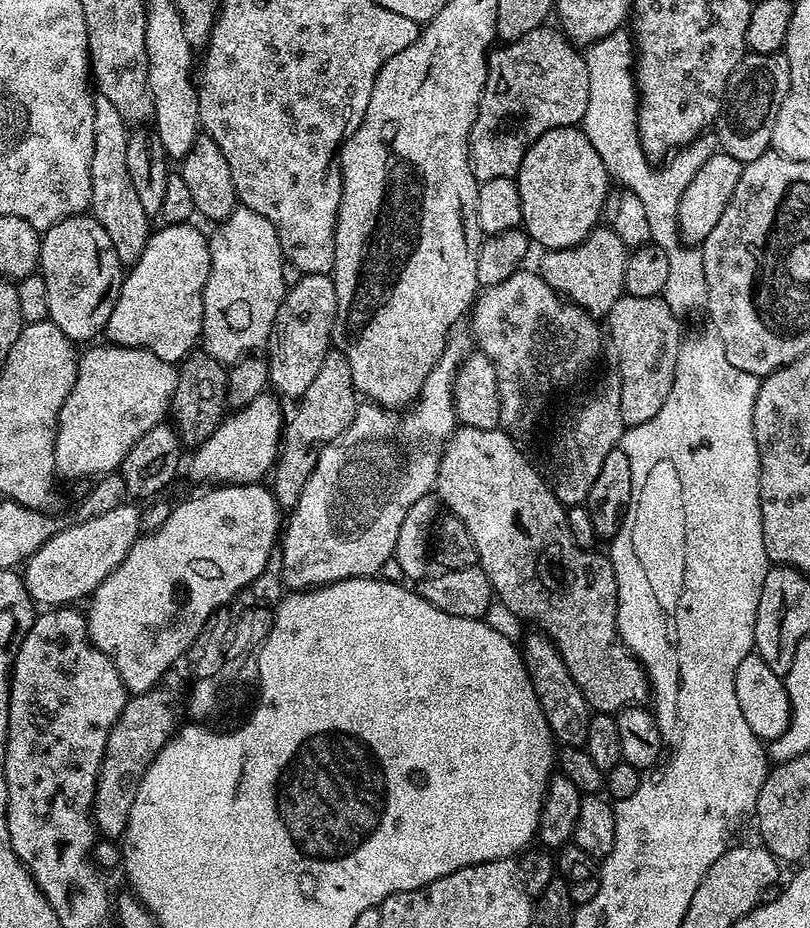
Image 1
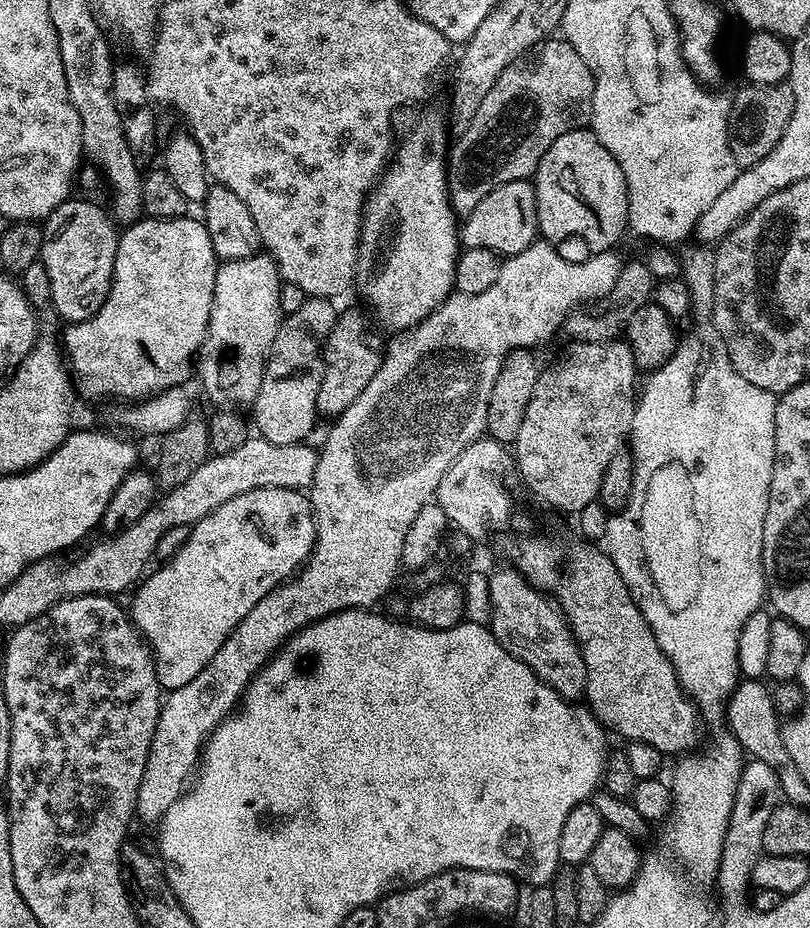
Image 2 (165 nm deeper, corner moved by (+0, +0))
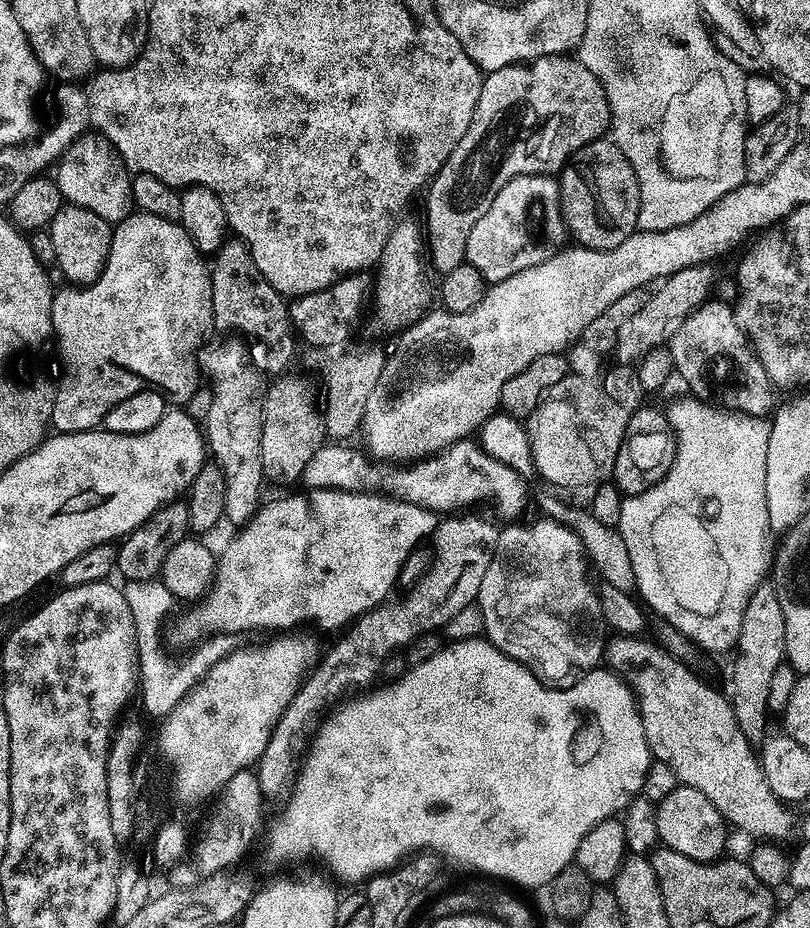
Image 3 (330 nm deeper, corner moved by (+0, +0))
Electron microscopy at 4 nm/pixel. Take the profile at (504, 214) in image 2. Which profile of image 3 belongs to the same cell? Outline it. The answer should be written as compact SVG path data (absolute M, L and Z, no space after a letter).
M551 175L519 176L498 190L498 198L478 218L474 230L470 230L470 238L466 238L464 258L486 281L505 280L510 274L518 274L518 270L530 270L530 266L549 260L565 247L564 236L566 240L559 183Z

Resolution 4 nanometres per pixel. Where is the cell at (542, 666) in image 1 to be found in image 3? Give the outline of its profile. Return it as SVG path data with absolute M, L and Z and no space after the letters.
M538 518L534 524L516 522L499 533L496 537L496 548L492 552L490 566L486 566L486 574L482 578L482 590L478 590L478 605L484 619L483 635L498 650L502 650L510 658L514 658L520 664L528 665L528 668L538 679L553 688L573 688L584 675L593 672L595 668L601 667L604 660L604 649L606 647L606 625L602 614L602 606L596 596L596 588L593 581L588 581L586 567L586 555L580 540L564 525L545 518Z

